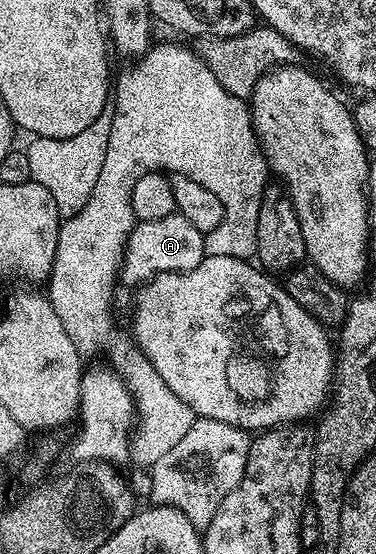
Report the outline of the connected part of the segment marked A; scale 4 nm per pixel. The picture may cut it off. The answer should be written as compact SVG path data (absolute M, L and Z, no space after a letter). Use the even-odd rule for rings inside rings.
M174 213L167 217L159 217L159 221L137 221L126 243L125 255L121 259L119 279L124 286L126 283L130 289L133 289L159 273L195 269L195 265L203 262L205 257L205 235L199 229L195 229L195 225L187 221L187 217Z

